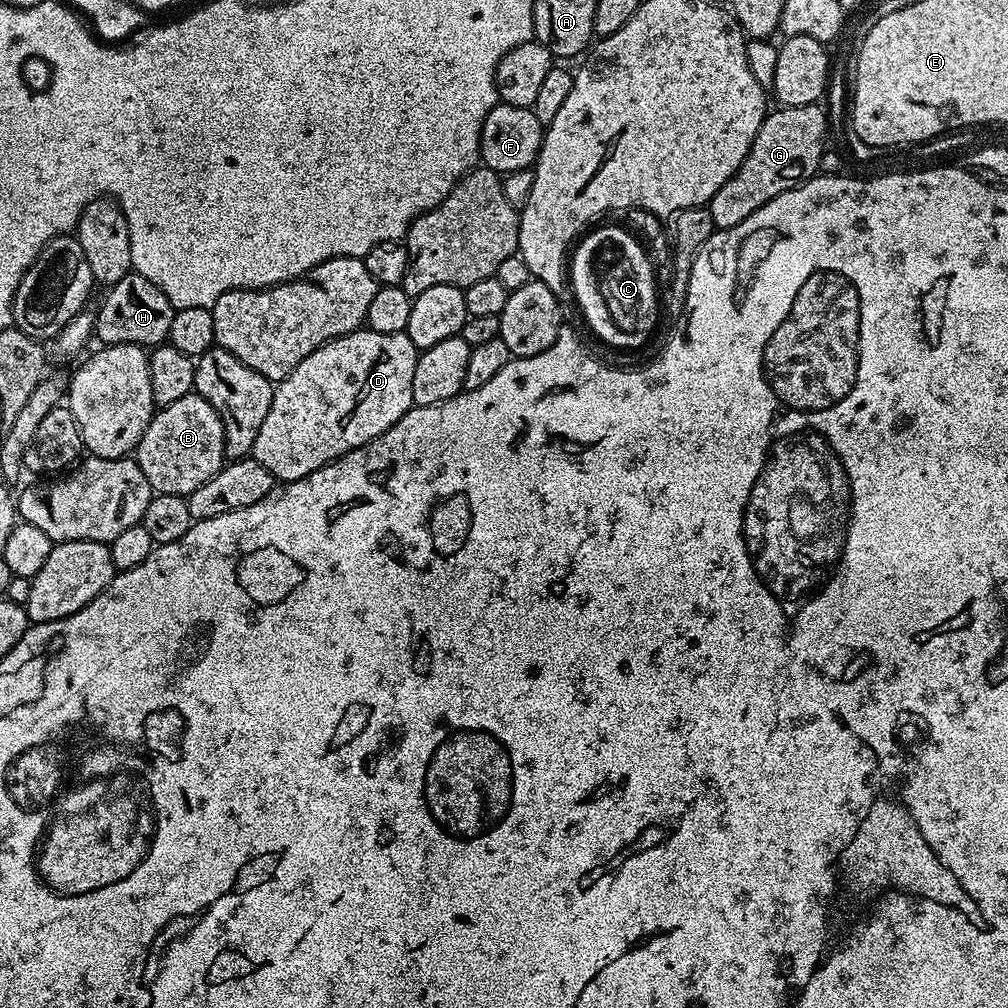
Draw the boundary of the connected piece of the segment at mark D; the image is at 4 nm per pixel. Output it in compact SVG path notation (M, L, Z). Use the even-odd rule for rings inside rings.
M357 330L345 336L339 336L337 340L326 342L318 350L314 350L314 354L302 358L302 362L298 362L296 369L285 380L281 380L275 385L270 410L262 422L262 430L258 430L258 438L254 438L254 446L250 453L251 459L256 460L262 466L266 466L266 470L270 470L270 474L277 481L287 482L306 478L306 474L334 462L342 454L346 454L355 448L361 448L363 444L369 444L374 438L378 438L386 430L390 430L390 426L394 426L394 422L398 422L398 418L402 418L413 408L412 391L414 390L414 366L417 355L418 350L414 346L414 342L410 342L407 332L378 334L367 330Z

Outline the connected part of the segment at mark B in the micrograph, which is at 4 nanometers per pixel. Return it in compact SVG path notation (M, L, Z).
M195 390L178 398L178 402L163 405L137 442L134 459L142 474L146 474L153 493L188 497L202 482L210 482L226 463L224 431L218 410Z

